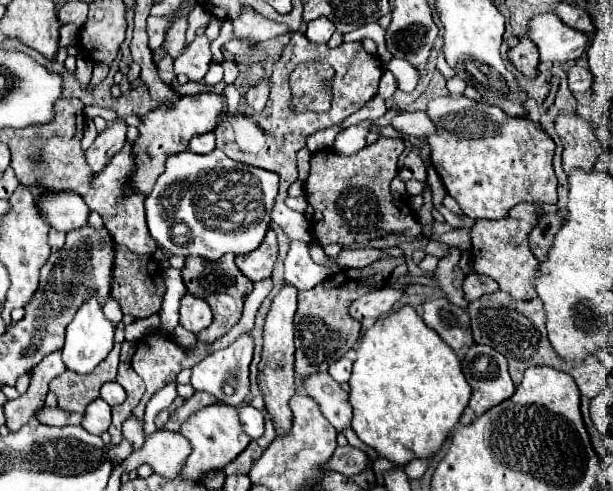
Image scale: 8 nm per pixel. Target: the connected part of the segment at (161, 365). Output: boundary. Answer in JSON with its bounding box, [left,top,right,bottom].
[132,331,210,419]

